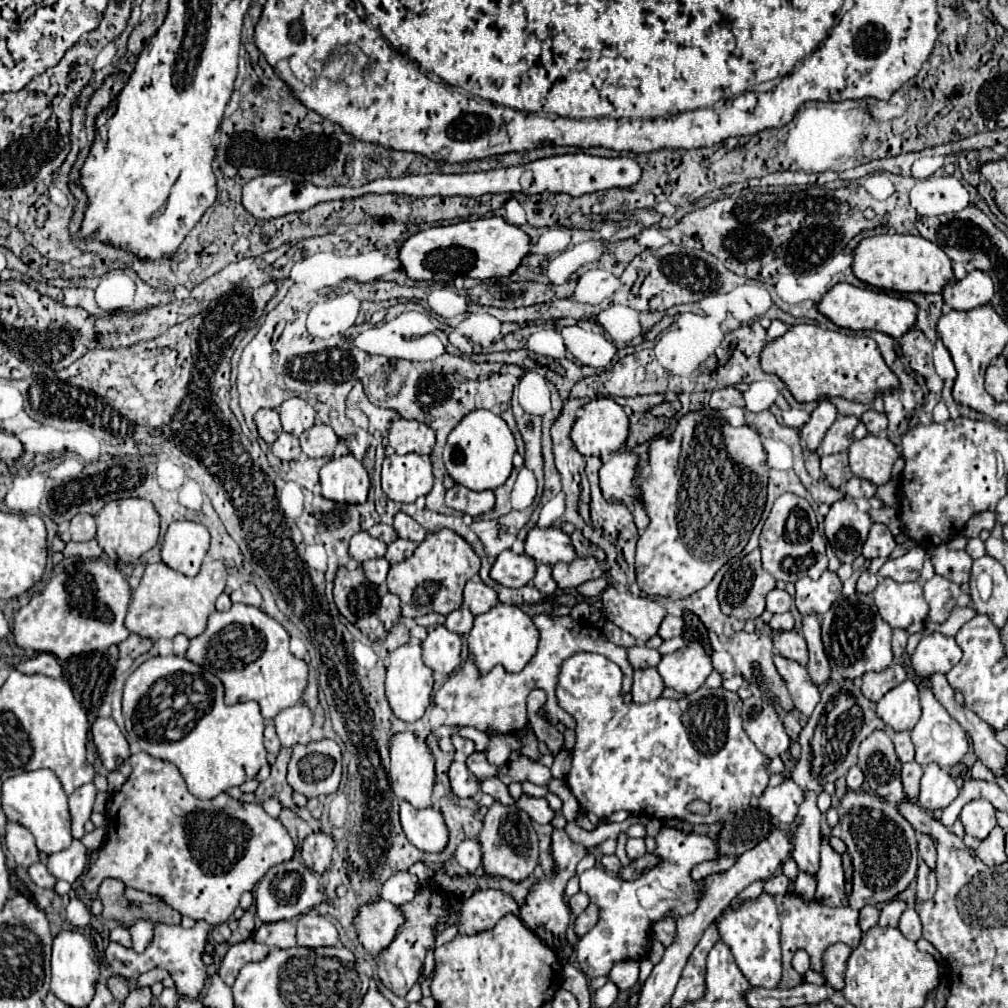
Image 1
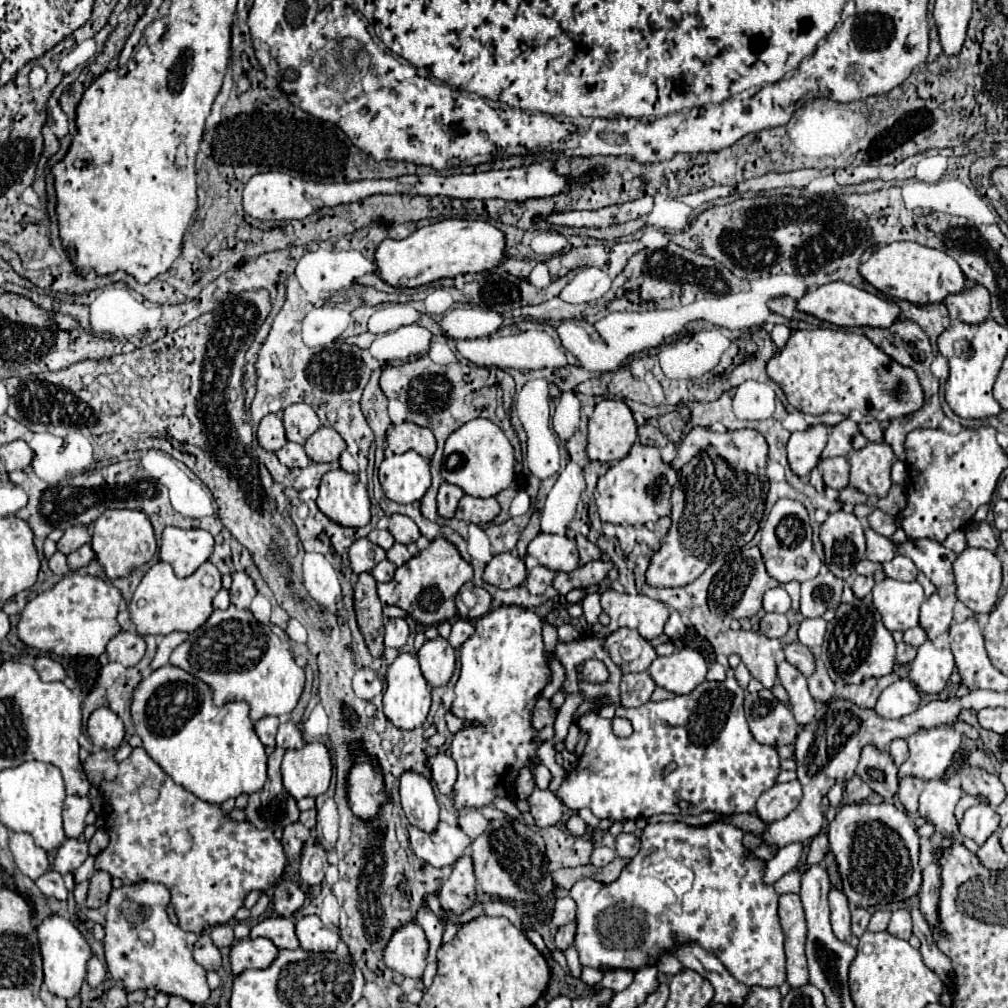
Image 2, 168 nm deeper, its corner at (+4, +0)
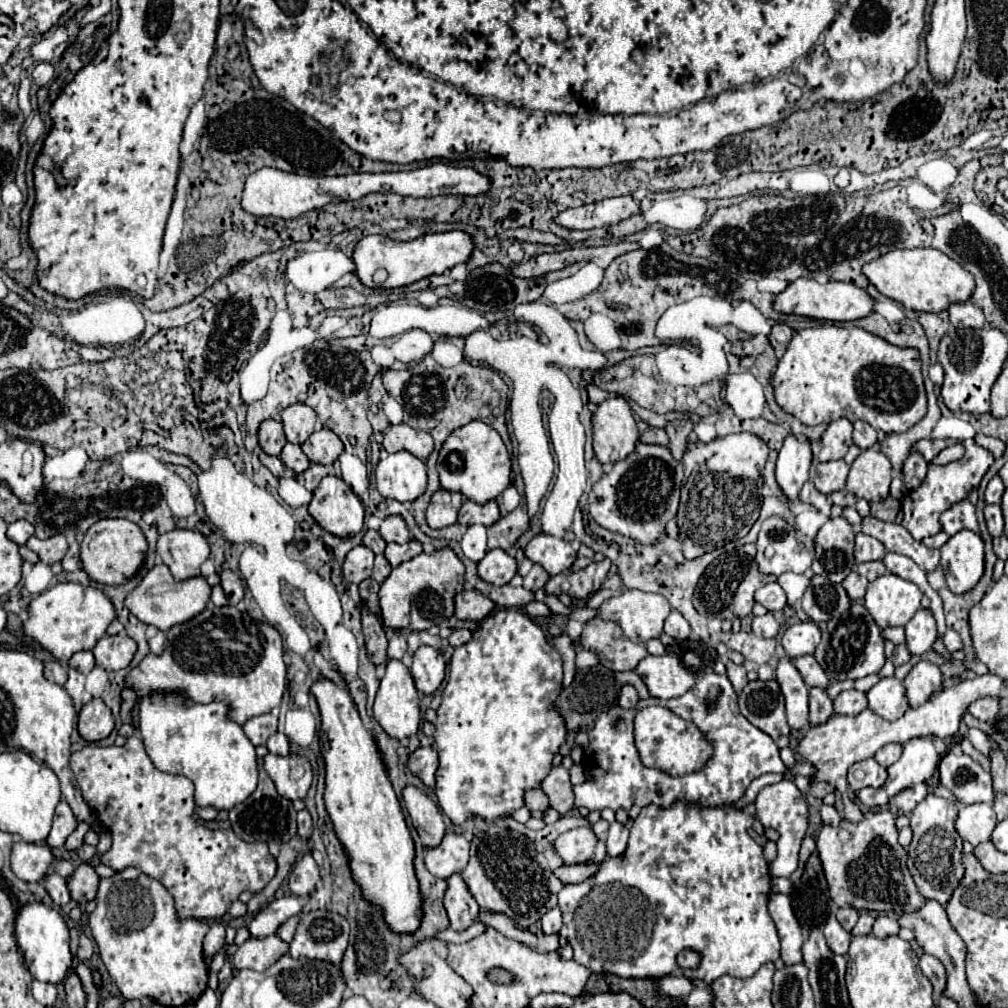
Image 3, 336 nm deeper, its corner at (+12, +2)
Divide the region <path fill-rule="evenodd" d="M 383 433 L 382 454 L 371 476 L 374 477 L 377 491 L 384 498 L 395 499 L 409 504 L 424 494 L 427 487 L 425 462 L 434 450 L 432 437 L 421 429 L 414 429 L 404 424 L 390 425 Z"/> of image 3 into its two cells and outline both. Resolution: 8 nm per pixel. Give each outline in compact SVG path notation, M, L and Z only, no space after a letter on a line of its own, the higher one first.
M404 424L390 425L383 433L382 451L398 453L407 451L422 461L427 461L434 450L432 437L421 429L414 429Z
M382 451L378 464L371 470L382 497L406 504L426 491L426 473L425 461L407 451L392 454Z

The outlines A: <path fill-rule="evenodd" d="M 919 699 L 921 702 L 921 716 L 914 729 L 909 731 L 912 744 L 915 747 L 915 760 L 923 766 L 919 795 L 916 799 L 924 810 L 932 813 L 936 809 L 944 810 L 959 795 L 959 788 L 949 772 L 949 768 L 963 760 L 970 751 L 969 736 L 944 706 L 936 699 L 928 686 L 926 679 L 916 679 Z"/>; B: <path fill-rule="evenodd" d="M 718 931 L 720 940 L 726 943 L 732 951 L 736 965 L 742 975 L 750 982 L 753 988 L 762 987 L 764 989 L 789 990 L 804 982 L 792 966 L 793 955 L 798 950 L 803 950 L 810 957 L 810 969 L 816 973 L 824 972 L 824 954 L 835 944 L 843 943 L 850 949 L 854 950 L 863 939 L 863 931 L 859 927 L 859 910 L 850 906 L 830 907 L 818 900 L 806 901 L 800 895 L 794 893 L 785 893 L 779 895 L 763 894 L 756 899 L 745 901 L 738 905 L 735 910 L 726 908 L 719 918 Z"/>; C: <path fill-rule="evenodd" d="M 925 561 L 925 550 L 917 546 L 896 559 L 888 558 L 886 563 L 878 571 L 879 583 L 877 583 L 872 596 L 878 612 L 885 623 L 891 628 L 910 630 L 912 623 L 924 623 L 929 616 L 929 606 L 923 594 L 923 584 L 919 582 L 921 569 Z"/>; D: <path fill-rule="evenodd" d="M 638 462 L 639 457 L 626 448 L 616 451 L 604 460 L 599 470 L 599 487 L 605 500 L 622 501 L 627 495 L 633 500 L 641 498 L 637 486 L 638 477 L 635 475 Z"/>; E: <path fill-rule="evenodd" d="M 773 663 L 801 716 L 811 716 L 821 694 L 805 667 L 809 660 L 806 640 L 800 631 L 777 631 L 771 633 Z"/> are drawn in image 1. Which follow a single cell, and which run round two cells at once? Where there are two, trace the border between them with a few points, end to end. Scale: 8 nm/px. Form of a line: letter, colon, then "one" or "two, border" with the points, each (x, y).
A: two, border (923, 766), (932, 761), (948, 769)
B: two, border (774, 896), (773, 901), (780, 922), (781, 976), (778, 979), (777, 987)
C: two, border (879, 577), (887, 576), (899, 582), (918, 581)
D: one
E: two, border (773, 654), (781, 654), (797, 660), (804, 666)

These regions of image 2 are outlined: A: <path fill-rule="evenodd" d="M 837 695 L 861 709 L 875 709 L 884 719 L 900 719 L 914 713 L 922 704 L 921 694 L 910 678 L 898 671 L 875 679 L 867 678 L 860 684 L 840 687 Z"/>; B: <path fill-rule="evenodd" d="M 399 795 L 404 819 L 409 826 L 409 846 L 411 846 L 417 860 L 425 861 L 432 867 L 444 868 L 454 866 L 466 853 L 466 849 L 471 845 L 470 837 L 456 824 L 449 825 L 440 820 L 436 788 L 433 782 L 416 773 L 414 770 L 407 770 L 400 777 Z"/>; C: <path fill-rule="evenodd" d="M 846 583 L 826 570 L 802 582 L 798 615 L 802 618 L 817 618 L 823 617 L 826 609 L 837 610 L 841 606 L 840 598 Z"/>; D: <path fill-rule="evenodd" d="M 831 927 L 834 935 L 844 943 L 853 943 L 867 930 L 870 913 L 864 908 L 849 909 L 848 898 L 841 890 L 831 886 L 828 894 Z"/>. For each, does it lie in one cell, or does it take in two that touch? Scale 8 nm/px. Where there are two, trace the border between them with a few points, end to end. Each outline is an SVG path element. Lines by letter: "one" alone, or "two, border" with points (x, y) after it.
A: two, border (900, 675), (879, 695), (874, 706), (875, 708)
B: two, border (441, 820), (432, 833), (427, 833), (416, 826), (409, 826)
C: one
D: two, border (851, 910), (850, 931), (854, 938)

